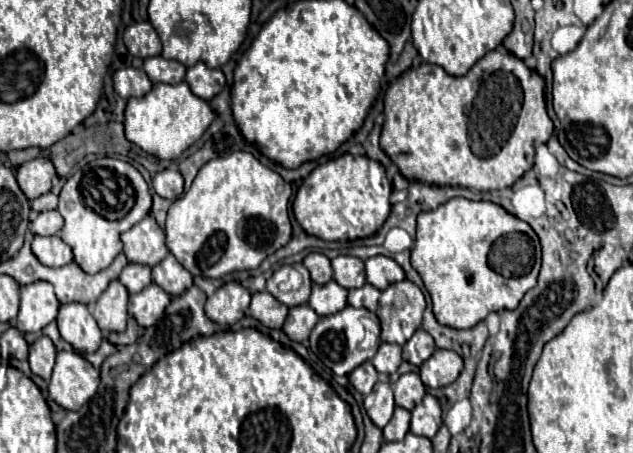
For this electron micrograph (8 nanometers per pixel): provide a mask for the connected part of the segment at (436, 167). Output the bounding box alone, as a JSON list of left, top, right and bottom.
[380,45,554,191]

